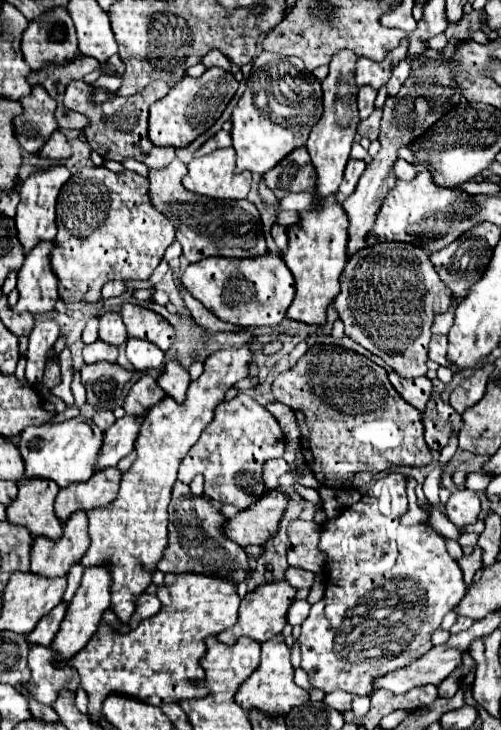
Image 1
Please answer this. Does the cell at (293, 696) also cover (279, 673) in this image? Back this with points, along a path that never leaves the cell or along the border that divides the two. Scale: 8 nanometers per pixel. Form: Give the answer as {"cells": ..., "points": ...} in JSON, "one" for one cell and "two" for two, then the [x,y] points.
{"cells":"one","points":[[288,685]]}

